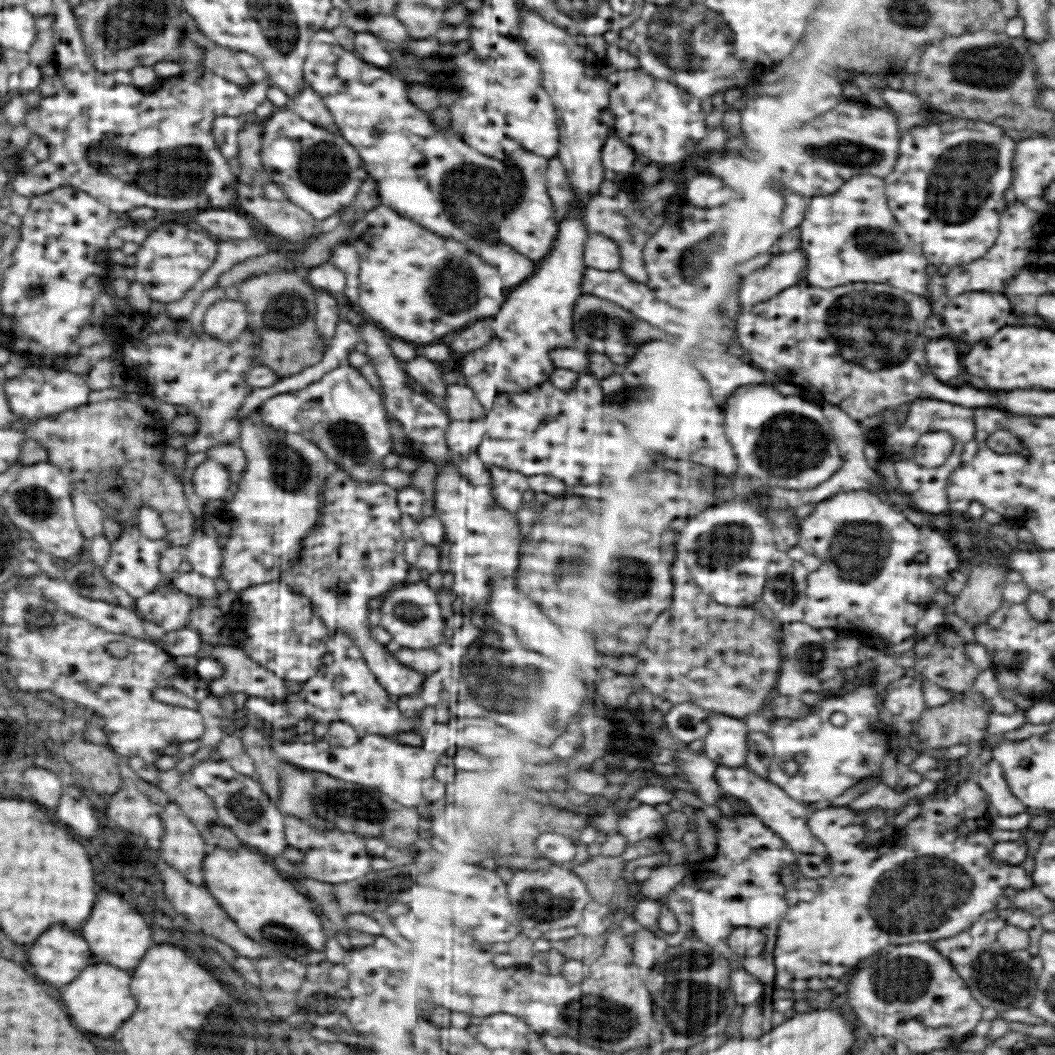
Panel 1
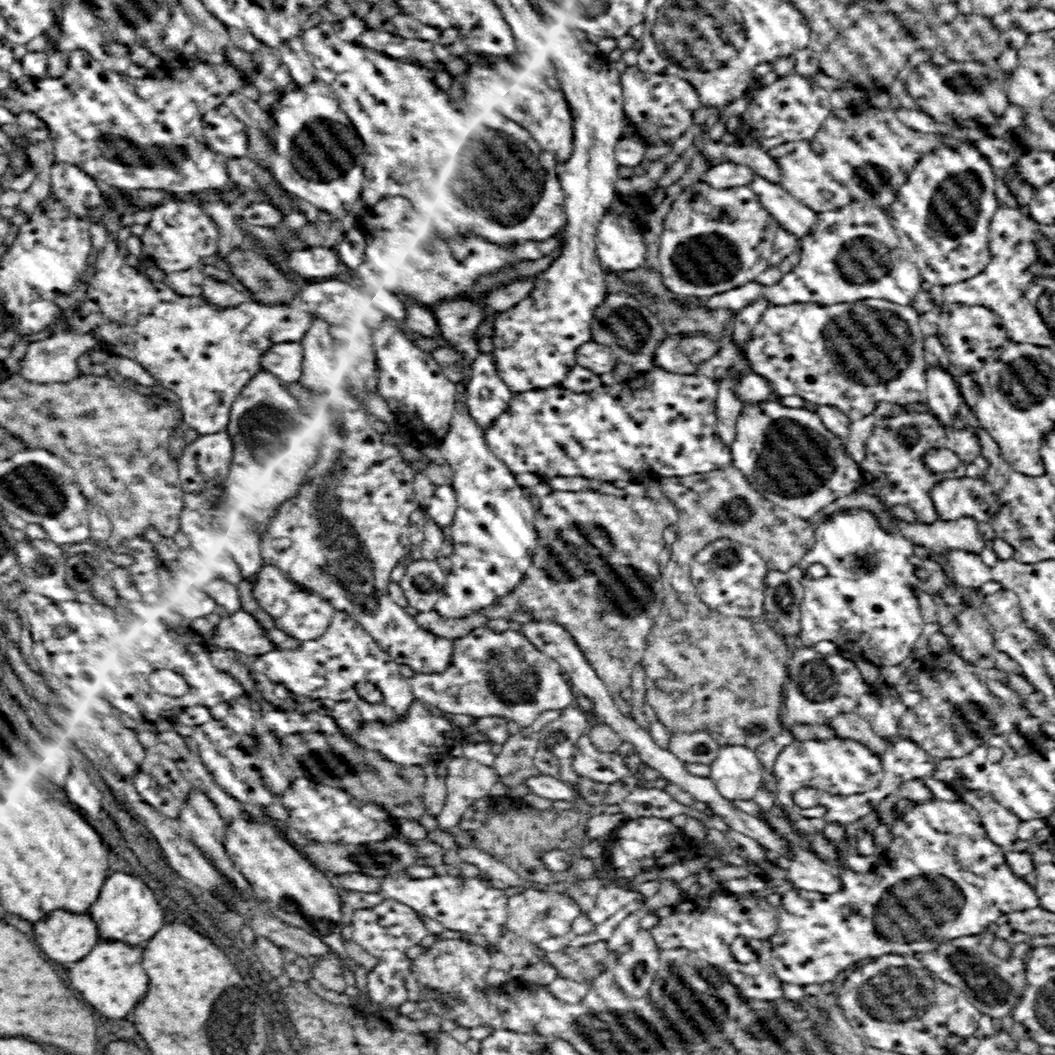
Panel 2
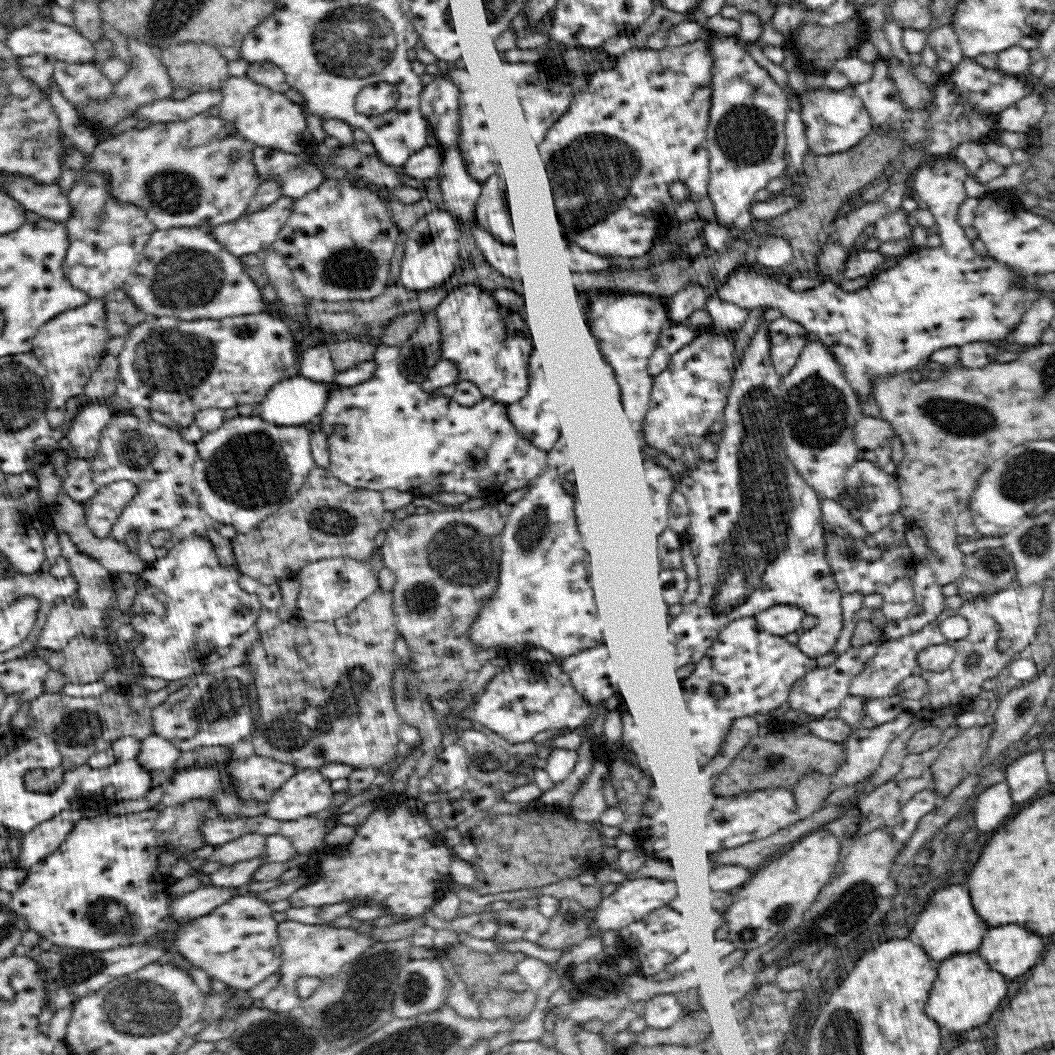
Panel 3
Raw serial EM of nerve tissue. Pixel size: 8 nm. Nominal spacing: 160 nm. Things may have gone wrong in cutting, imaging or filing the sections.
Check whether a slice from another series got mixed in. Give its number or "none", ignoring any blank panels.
none

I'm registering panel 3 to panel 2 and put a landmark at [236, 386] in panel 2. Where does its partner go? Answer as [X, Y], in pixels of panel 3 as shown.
[837, 372]

